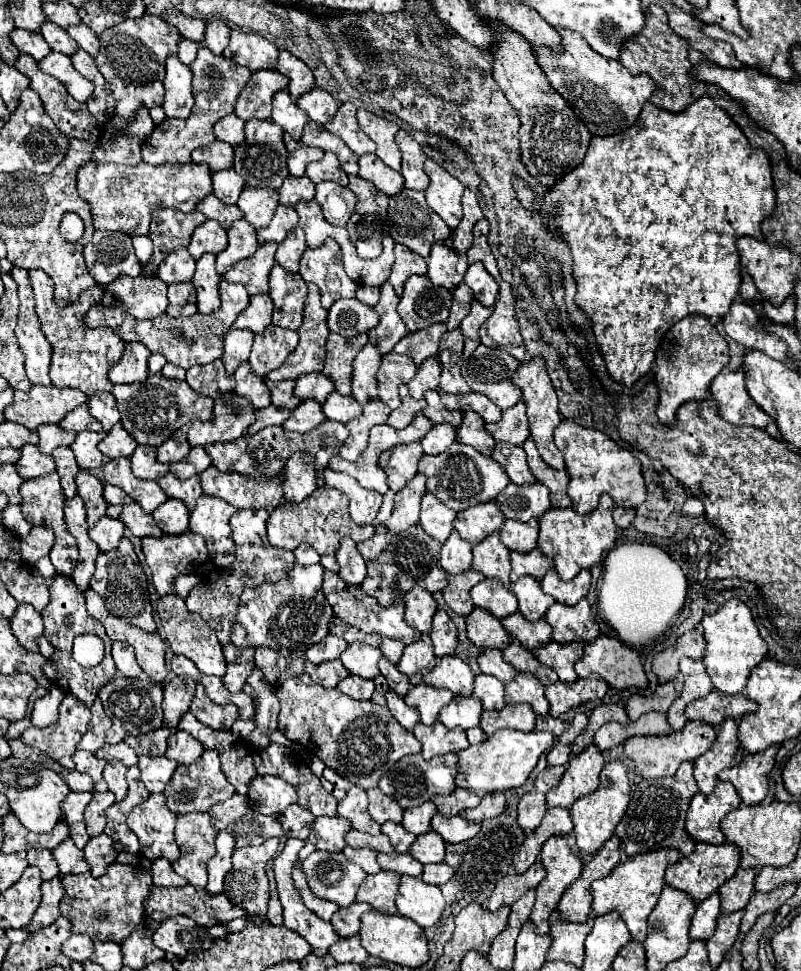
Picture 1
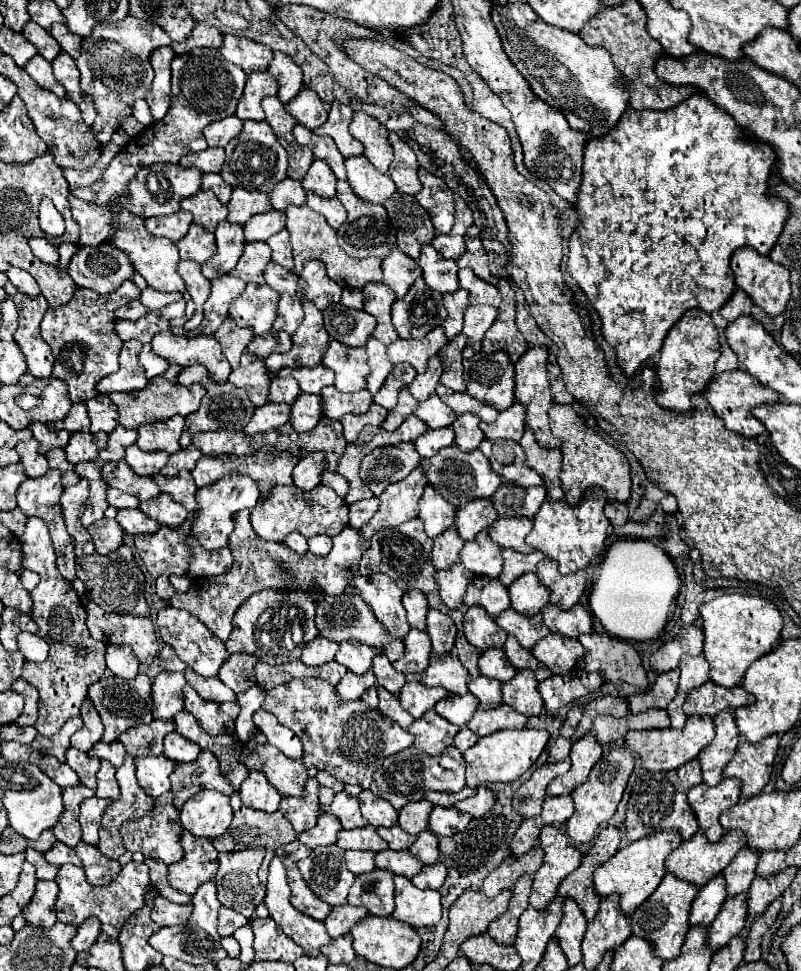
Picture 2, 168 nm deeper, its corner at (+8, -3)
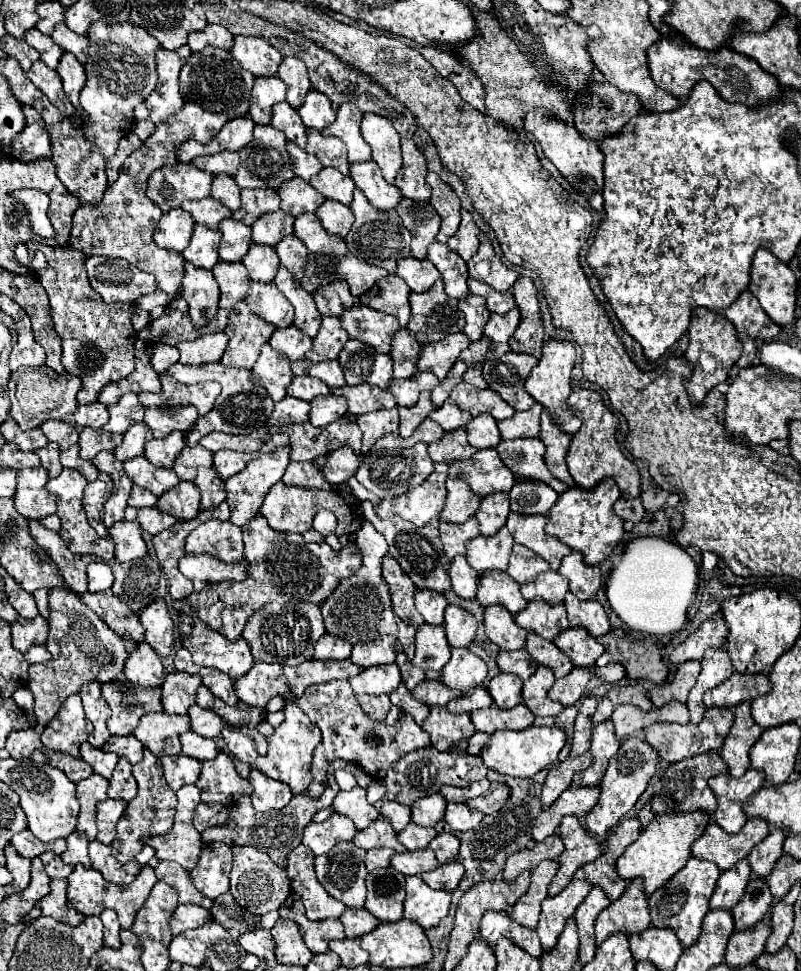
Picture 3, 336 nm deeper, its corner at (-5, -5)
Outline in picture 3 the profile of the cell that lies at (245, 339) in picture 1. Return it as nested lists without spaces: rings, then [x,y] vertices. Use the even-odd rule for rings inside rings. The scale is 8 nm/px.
[[[244,301],[236,303],[230,313],[230,321],[224,329],[228,335],[228,347],[222,357],[222,365],[226,367],[240,367],[240,369],[252,369],[262,345],[270,339],[272,331],[276,327],[272,323],[266,323],[264,319],[258,319]]]

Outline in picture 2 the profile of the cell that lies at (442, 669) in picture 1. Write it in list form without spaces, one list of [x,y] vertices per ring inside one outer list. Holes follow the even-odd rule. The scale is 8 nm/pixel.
[[[445,653],[441,657],[431,655],[431,663],[423,675],[423,683],[427,687],[443,687],[453,695],[467,693],[469,673],[461,665],[461,661],[451,653]]]

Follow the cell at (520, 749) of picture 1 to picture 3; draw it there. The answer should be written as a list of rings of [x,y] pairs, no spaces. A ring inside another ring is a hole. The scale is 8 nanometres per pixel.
[[[528,727],[522,731],[494,731],[490,741],[482,749],[480,757],[488,769],[510,777],[532,777],[558,759],[558,753],[566,745],[566,733],[560,727]]]

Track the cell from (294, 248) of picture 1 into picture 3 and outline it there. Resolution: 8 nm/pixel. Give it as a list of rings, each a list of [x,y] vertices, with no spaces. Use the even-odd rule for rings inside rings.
[[[286,235],[276,247],[280,263],[294,275],[294,279],[302,279],[304,265],[306,265],[306,245],[296,235]]]

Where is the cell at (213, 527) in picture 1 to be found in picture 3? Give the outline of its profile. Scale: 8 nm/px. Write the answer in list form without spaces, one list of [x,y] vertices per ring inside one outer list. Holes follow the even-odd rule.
[[[282,447],[282,449],[276,449],[276,451],[272,451],[272,453],[264,453],[264,455],[260,455],[258,459],[252,459],[238,475],[226,479],[226,493],[228,493],[226,501],[228,501],[228,505],[230,505],[230,513],[232,513],[230,521],[232,521],[234,525],[242,527],[242,525],[246,525],[246,523],[258,513],[258,505],[262,503],[266,491],[268,491],[276,481],[280,481],[280,477],[284,475],[284,471],[286,471],[286,467],[288,467],[288,463],[290,463],[288,453],[290,453],[290,447]]]

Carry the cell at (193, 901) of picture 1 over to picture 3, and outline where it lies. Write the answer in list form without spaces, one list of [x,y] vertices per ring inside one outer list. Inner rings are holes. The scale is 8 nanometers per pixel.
[[[178,905],[174,915],[172,915],[172,919],[170,919],[170,931],[172,931],[172,935],[180,935],[182,931],[202,927],[210,919],[212,919],[212,915],[204,907],[198,907],[198,905]]]

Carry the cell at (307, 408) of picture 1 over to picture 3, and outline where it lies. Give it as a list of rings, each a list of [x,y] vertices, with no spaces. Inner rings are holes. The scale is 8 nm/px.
[[[320,395],[316,399],[310,401],[310,423],[316,427],[326,427],[330,423],[334,423],[336,419],[344,417],[344,413],[348,411],[346,399],[338,397],[338,395]]]

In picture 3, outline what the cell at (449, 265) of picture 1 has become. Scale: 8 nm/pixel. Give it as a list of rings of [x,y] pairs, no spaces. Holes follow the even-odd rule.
[[[434,241],[428,247],[426,259],[430,259],[434,263],[434,267],[440,271],[442,281],[444,281],[444,291],[448,297],[452,297],[452,299],[468,297],[468,293],[470,293],[468,285],[466,285],[468,267],[460,255],[456,255],[452,249],[448,249],[448,245]]]

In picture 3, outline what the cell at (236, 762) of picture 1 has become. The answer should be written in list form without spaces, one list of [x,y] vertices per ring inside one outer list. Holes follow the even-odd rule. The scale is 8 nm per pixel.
[[[192,705],[188,715],[190,715],[190,721],[192,721],[192,731],[194,733],[198,733],[202,737],[208,737],[208,739],[214,739],[218,743],[220,751],[228,753],[228,747],[226,747],[226,743],[222,739],[222,733],[220,733],[224,729],[226,721],[220,715],[216,715],[214,711],[202,709],[198,705]]]

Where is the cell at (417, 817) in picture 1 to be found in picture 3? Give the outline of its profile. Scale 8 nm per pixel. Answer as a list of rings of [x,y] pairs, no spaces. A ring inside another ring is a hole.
[[[440,793],[416,799],[412,803],[412,821],[422,827],[434,827],[446,811],[446,799]]]

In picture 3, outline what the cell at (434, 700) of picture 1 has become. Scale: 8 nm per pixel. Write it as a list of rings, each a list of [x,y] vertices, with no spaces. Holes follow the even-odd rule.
[[[426,679],[426,681],[422,681],[418,687],[414,687],[412,695],[414,695],[418,701],[426,703],[426,705],[446,705],[450,699],[460,697],[462,693],[460,693],[460,691],[454,691],[454,689],[450,689],[450,687],[446,687],[446,685],[444,685],[442,681],[438,681],[438,679]]]

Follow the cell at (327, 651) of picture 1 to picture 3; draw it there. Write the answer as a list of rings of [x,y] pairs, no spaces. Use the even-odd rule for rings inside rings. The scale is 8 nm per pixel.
[[[324,633],[322,639],[316,643],[314,657],[316,659],[334,659],[334,661],[340,661],[340,659],[348,659],[350,651],[352,651],[352,645],[348,641],[338,639],[338,637],[330,635],[330,633]]]

